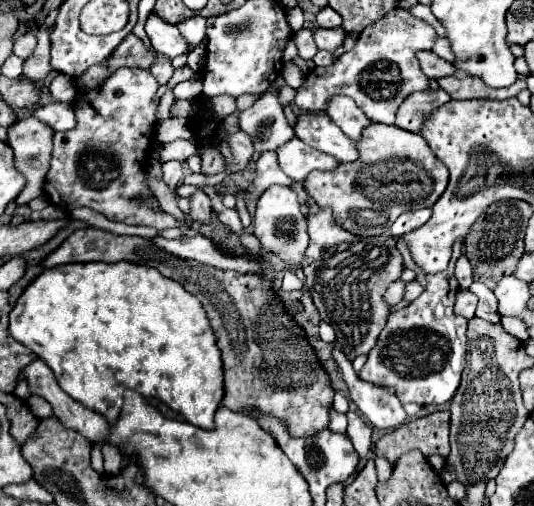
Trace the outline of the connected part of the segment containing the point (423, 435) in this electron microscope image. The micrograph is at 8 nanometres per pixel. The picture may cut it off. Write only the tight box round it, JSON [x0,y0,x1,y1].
[375,411,449,463]

